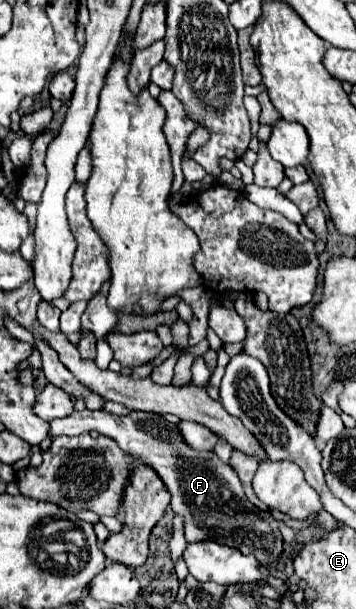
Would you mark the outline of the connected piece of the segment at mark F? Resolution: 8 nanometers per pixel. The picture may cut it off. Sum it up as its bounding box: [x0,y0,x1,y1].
[50,409,284,563]

